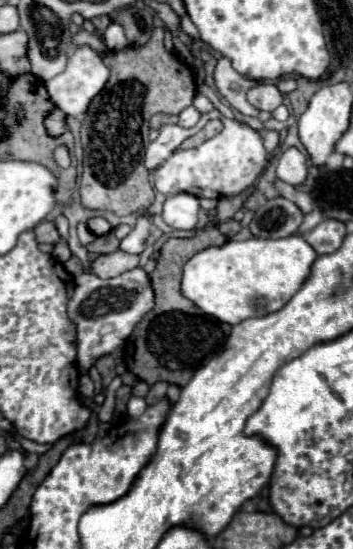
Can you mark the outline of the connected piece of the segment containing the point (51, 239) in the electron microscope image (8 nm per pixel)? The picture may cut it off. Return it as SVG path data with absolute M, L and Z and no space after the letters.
M39 223L39 225L35 227L35 235L37 235L37 241L39 241L39 243L51 243L51 245L53 245L53 243L57 243L57 239L59 239L53 223Z

